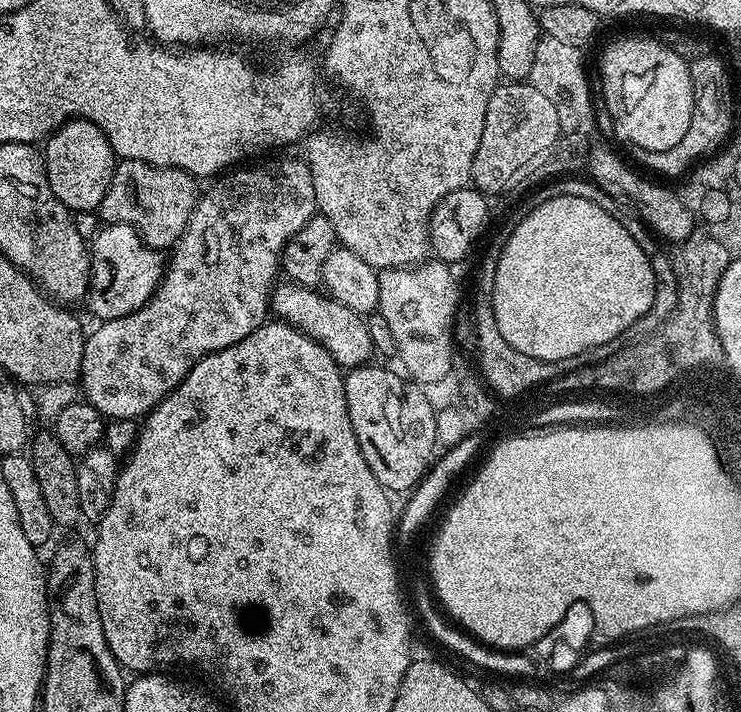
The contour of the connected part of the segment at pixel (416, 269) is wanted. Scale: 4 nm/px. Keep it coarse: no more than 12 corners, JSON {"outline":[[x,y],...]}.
{"outline":[[432,258],[379,273],[378,314],[420,386],[452,372],[460,284]]}

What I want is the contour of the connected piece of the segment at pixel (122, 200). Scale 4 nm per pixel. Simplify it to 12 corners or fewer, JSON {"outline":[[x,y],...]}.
{"outline":[[120,160],[98,216],[175,245],[198,199],[180,168]]}

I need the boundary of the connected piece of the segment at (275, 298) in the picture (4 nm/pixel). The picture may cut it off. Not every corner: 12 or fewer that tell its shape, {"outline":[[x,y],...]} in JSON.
{"outline":[[280,282],[270,308],[317,340],[341,369],[374,356],[361,313]]}

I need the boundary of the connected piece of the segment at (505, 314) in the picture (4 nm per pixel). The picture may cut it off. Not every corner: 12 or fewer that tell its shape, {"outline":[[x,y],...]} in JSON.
{"outline":[[586,198],[511,225],[492,295],[539,360],[650,310],[652,258]]}

